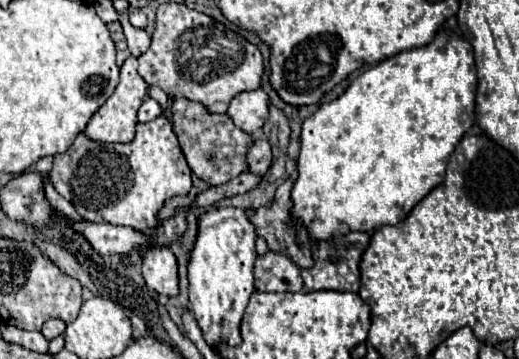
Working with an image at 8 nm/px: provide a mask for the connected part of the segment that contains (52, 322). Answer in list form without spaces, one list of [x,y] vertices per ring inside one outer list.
[[[48,319],[48,321],[44,323],[44,327],[42,327],[42,335],[44,335],[48,341],[52,341],[54,337],[62,335],[64,329],[66,329],[66,323],[64,323],[64,321],[60,321],[60,319]]]

